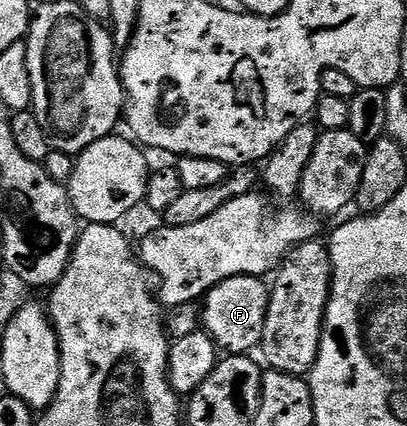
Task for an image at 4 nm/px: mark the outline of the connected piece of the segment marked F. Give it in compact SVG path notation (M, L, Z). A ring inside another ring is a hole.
M260 276L229 277L207 292L201 300L201 327L227 355L245 355L263 342L267 307L271 303L269 287Z

